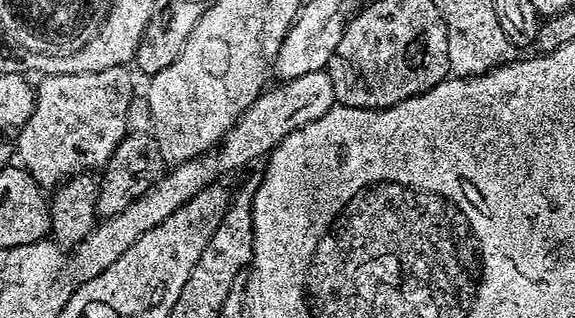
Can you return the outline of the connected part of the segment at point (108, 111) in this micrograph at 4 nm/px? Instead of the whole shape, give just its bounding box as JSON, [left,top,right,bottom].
[30,63,144,175]

